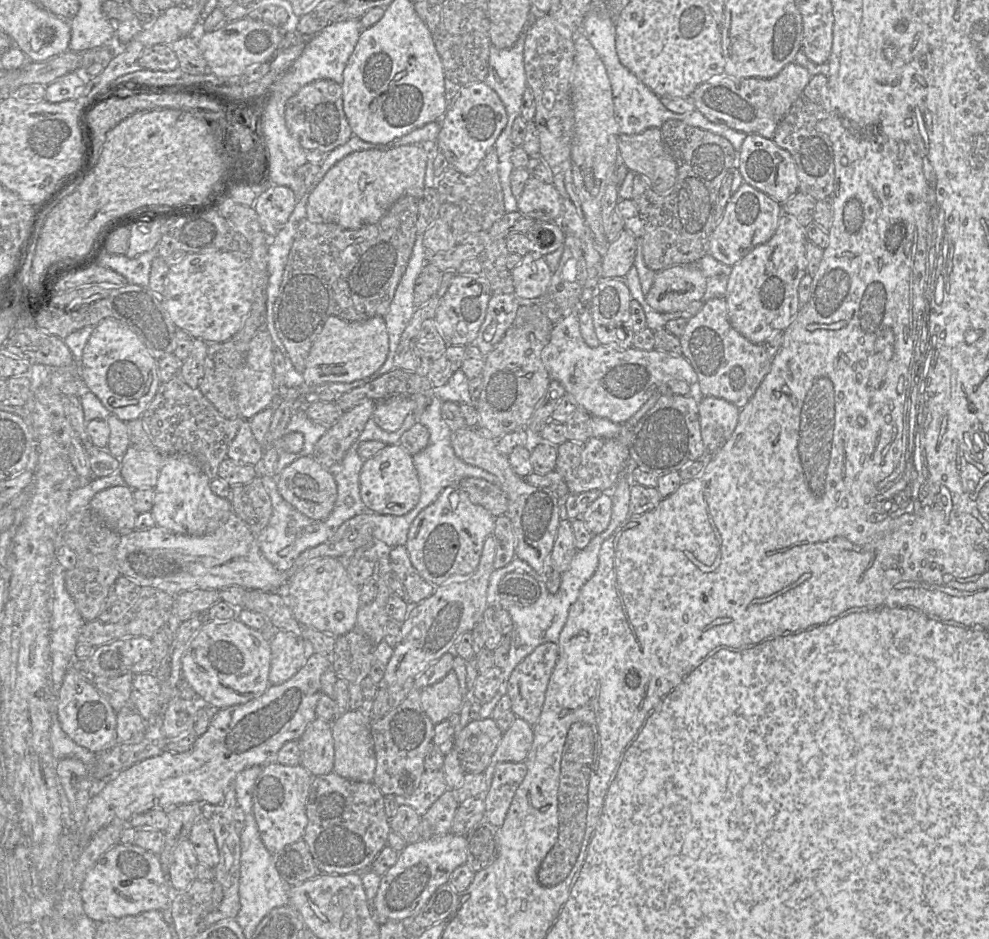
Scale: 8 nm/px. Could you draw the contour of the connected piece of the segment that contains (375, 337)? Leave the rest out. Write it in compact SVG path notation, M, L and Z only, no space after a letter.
M330 316L311 347L302 375L307 386L327 382L350 383L374 374L385 363L388 354L389 335L384 317L351 322Z

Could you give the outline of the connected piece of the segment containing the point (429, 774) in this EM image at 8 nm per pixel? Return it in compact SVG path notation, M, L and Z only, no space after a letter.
M425 770L419 788L410 796L390 795L399 805L412 807L420 816L425 814L430 806L449 790L445 782L443 771Z

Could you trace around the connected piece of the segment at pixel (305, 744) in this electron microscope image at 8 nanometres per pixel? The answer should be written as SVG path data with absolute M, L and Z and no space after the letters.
M315 718L298 740L300 747L300 765L313 776L333 772L334 740L331 722Z

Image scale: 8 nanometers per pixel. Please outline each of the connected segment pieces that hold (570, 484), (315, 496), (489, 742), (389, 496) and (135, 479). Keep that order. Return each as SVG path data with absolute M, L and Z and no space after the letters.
M622 427L617 438L592 437L586 442L566 441L557 446L555 470L562 476L570 494L591 490L609 493L614 489L618 478L625 472L630 462L628 448L629 427Z
M312 456L298 458L274 477L281 496L297 511L314 520L324 520L332 513L338 496L334 474Z
M474 718L456 735L455 746L465 774L484 773L502 738L492 718Z
M400 444L387 445L371 458L364 460L359 482L361 498L367 511L382 515L407 514L417 505L421 495L412 455Z
M129 446L120 458L119 473L132 490L154 488L165 455L159 450L142 450Z

